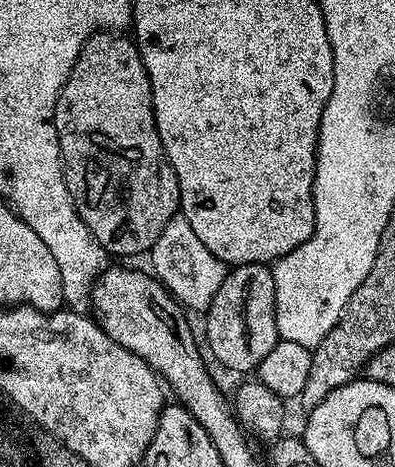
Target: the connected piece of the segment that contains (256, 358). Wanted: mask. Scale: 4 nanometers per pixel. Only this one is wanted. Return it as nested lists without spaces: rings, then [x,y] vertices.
[[[243,263],[234,266],[226,274],[203,318],[205,318],[205,339],[209,342],[208,354],[210,356],[213,354],[229,371],[256,372],[263,357],[267,357],[267,353],[275,349],[279,338],[275,321],[275,281],[272,270],[263,263]]]

